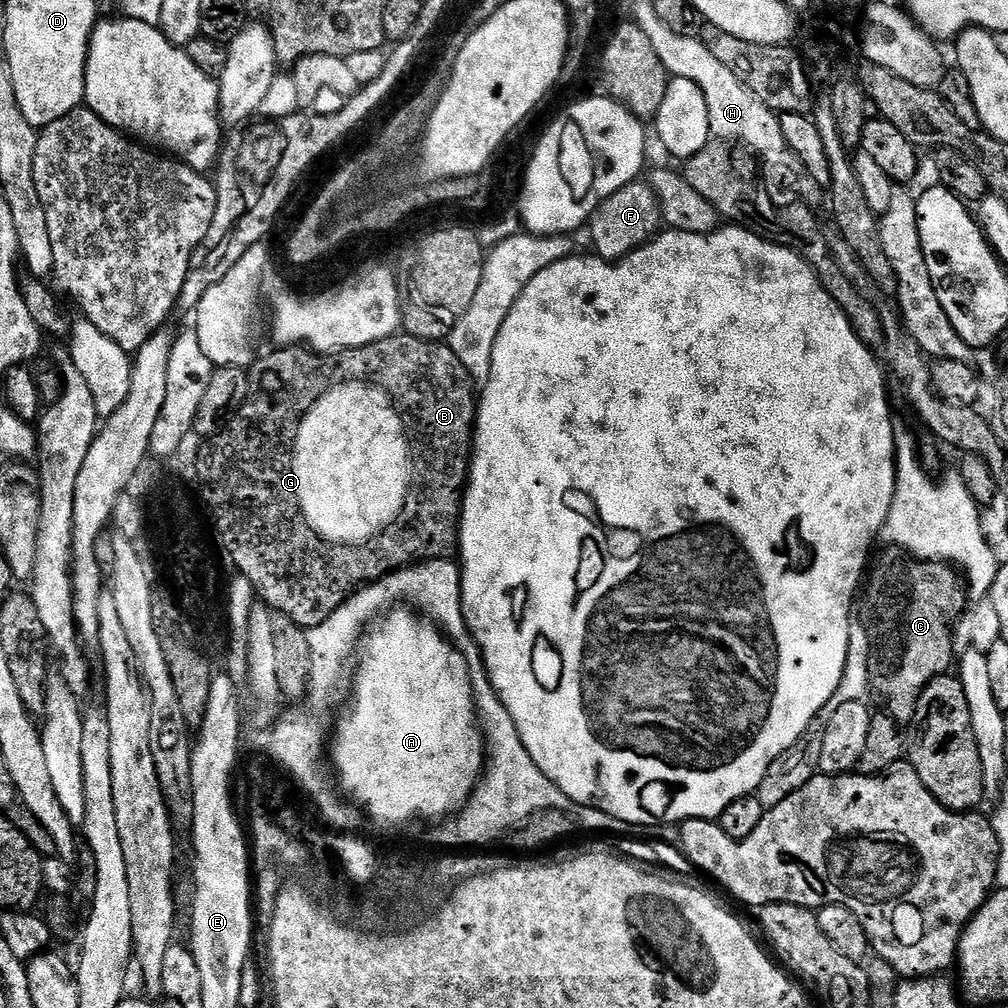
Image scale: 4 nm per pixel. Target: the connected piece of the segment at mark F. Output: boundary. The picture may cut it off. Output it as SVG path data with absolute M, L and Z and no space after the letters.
M633 182L619 188L612 196L606 196L590 217L590 229L592 228L592 244L595 255L602 260L615 262L623 260L636 248L648 243L653 236L657 235L662 228L662 217L660 215L660 203L656 200L656 193L652 191L647 183Z

